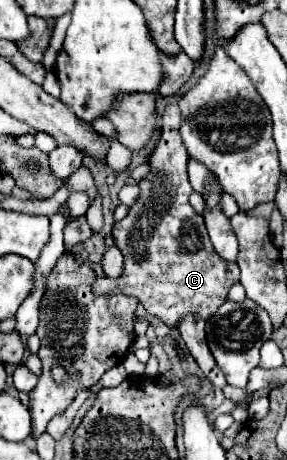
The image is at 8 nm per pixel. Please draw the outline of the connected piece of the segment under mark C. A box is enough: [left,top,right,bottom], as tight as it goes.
[95,106,239,326]

